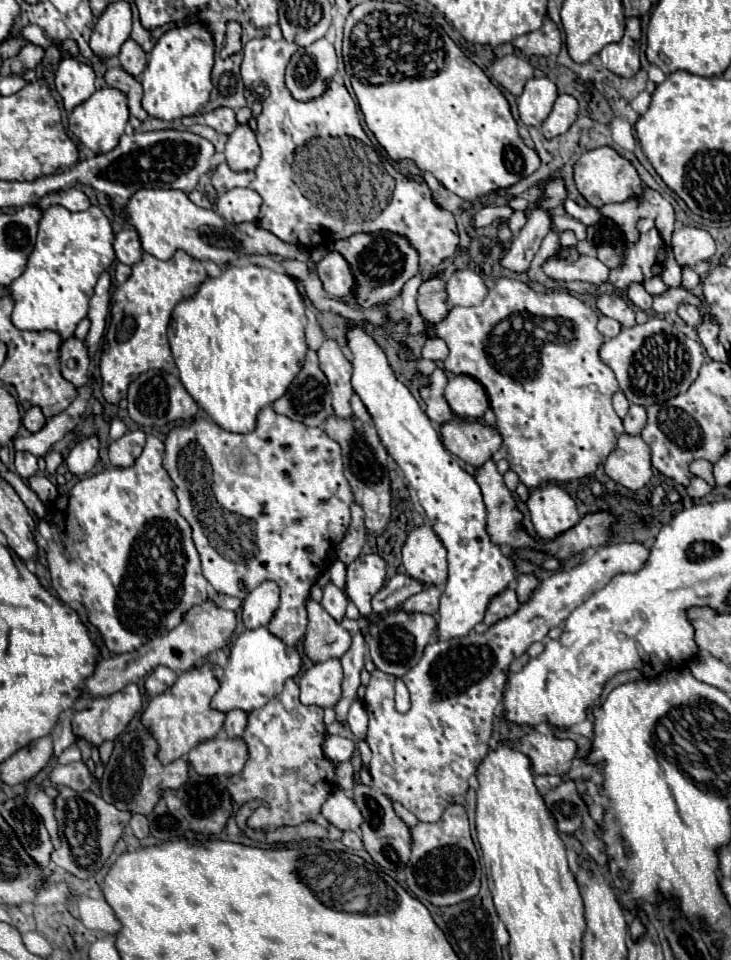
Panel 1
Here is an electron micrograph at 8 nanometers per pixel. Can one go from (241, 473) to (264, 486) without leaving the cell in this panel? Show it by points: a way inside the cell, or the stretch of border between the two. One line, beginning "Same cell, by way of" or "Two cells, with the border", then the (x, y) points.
Same cell, by way of (259, 486)

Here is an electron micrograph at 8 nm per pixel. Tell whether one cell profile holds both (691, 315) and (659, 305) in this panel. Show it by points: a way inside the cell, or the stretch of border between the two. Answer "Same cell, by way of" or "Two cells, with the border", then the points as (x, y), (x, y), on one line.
Two cells, with the border (677, 311), (679, 305), (685, 303), (690, 303), (691, 305), (696, 305), (697, 307), (700, 307)

